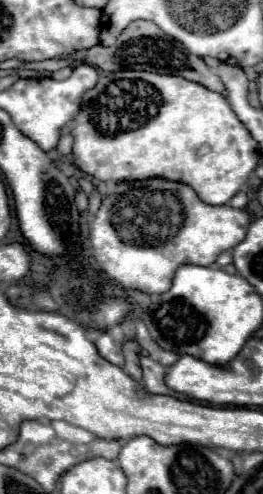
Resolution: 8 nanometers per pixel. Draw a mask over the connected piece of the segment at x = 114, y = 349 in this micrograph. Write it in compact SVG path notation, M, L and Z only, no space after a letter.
M102 332L100 338L96 340L96 348L102 358L116 366L124 366L124 356L122 356L122 342L118 342L112 334Z

